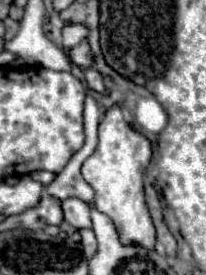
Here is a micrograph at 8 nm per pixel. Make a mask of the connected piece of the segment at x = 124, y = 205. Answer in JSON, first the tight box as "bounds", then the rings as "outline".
{"bounds":[81,106,155,250],"outline":[[[113,106],[105,112],[99,124],[99,144],[95,152],[83,162],[81,174],[85,182],[95,190],[95,208],[107,214],[119,234],[119,240],[125,246],[141,246],[155,250],[155,226],[151,222],[145,196],[143,196],[143,170],[151,160],[151,144],[147,138],[141,138],[133,128],[123,120],[121,108]]]}

